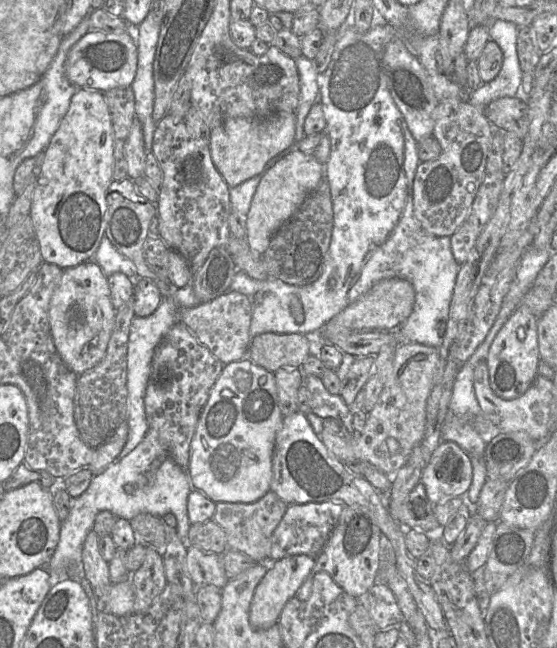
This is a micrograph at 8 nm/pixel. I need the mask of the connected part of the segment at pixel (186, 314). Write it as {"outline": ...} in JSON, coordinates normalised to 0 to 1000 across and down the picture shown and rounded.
{"outline":[[[415,448],[381,465],[357,468],[348,474],[325,477],[321,481],[321,495],[402,563],[433,556],[445,548],[452,523],[451,491],[452,469],[445,457]]]}

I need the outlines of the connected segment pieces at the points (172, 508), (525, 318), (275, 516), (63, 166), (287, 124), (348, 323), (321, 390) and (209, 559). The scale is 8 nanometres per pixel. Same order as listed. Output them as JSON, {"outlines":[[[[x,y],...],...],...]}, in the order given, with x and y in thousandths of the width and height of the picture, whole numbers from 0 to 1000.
{"outlines":[[[[266,662],[255,681],[223,707],[205,711],[181,730],[171,731],[160,752],[140,769],[129,772],[120,799],[110,806],[104,841],[90,861],[83,877],[93,886],[93,895],[127,892],[120,886],[133,872],[147,870],[147,847],[156,824],[167,818],[172,795],[185,787],[201,790],[210,799],[233,804],[253,792],[266,792],[291,799],[296,793],[309,792],[318,802],[318,824],[325,833],[334,835],[343,812],[338,799],[338,764],[348,755],[341,745],[336,725],[327,724],[296,698],[285,684],[280,664]]],[[[932,469],[887,522],[878,539],[873,560],[883,602],[907,617],[937,611],[966,579],[968,557],[966,491],[946,472]]],[[[483,758],[452,776],[391,775],[382,802],[400,816],[411,847],[425,849],[461,869],[479,869],[487,844],[487,829],[510,796],[517,778],[494,759]]],[[[140,136],[88,224],[74,238],[52,333],[75,403],[120,415],[167,397],[189,363],[190,298],[203,279],[205,216],[187,145]]],[[[499,173],[474,184],[413,182],[377,202],[381,250],[411,290],[465,269],[478,252],[528,218],[531,174]]],[[[689,431],[675,438],[650,458],[623,472],[576,506],[549,515],[557,529],[571,535],[589,529],[589,522],[609,512],[634,511],[707,511],[727,497],[741,480],[745,448],[736,435],[725,431]]],[[[564,579],[548,580],[546,596],[558,606],[560,637],[578,647],[600,645],[612,660],[610,671],[621,679],[636,676],[634,637],[614,613],[591,606],[576,583]]],[[[338,841],[334,864],[341,890],[352,906],[382,903],[397,910],[413,895],[399,856],[366,852],[352,843]]]]}

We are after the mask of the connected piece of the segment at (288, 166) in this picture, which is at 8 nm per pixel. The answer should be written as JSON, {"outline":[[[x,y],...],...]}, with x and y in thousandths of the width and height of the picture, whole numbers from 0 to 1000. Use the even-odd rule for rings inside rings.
{"outline":[[[535,228],[488,256],[469,275],[440,338],[442,372],[451,386],[470,394],[494,358],[533,326],[580,275],[582,255],[564,239]]]}

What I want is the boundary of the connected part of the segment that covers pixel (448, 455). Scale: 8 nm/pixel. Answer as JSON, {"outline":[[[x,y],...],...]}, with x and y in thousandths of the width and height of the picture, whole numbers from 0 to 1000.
{"outline":[[[792,681],[754,738],[776,778],[837,764],[849,739],[846,705],[817,682]]]}

